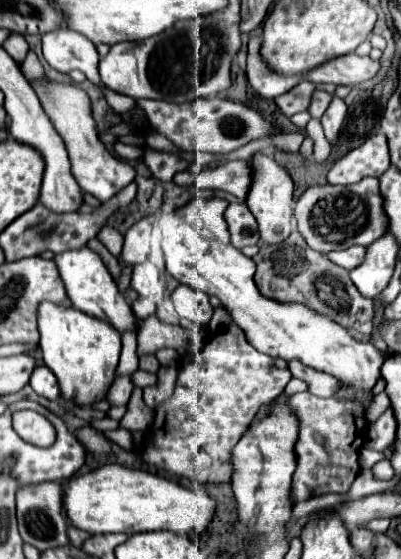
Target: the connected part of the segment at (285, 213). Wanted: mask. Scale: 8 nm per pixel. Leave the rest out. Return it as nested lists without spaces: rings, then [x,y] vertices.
[[[263,152],[253,154],[251,158],[253,164],[253,186],[247,196],[247,206],[253,212],[253,216],[259,222],[259,238],[265,244],[281,244],[285,238],[289,238],[293,230],[293,180],[285,172],[283,166],[279,166],[273,158],[269,158]]]

